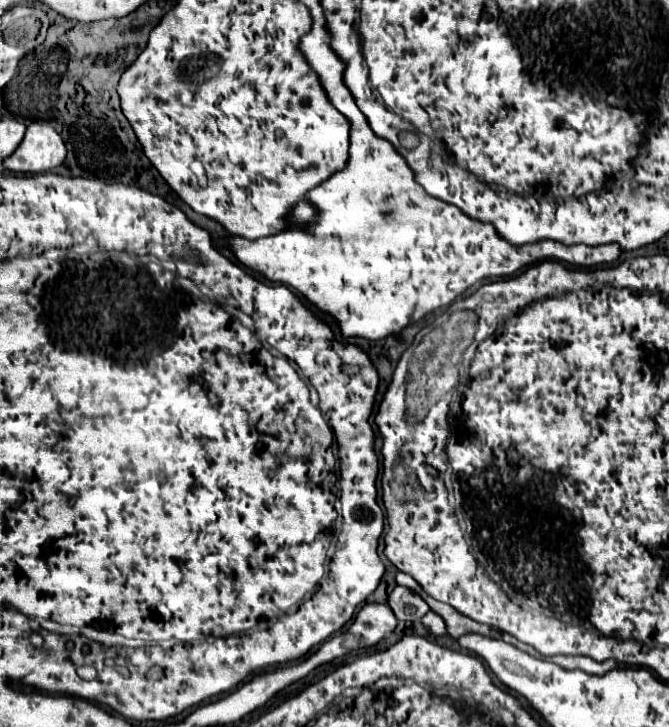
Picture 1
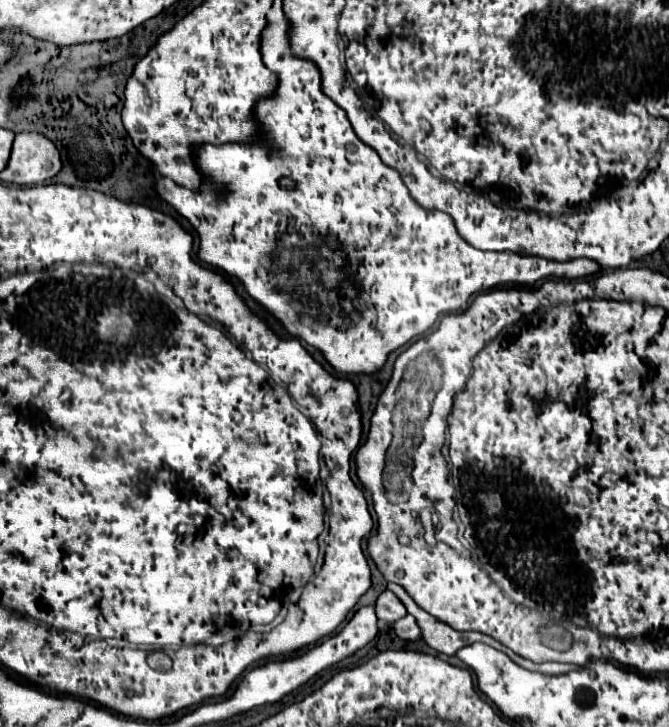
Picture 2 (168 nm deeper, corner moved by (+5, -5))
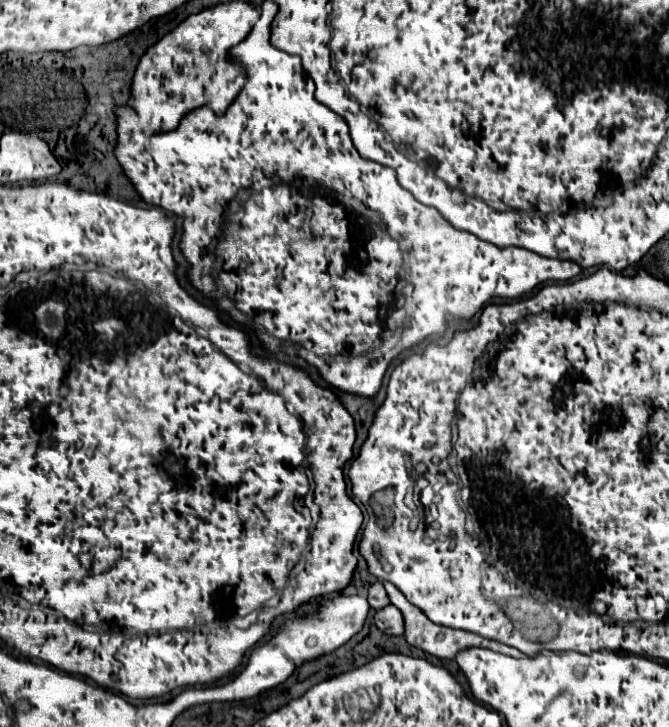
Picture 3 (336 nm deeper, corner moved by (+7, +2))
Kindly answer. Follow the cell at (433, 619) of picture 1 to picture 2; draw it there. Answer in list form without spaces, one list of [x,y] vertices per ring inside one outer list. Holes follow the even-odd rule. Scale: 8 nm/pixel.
[[[404,615],[402,619],[398,619],[394,625],[392,625],[394,633],[404,639],[404,641],[416,641],[420,639],[420,631],[418,631],[418,623],[414,623],[414,617],[412,615]]]

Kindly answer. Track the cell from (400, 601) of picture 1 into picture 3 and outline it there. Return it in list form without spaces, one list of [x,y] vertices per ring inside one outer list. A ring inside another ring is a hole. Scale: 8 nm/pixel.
[[[376,582],[376,584],[370,586],[370,590],[368,590],[368,602],[370,602],[370,606],[372,606],[374,610],[386,608],[386,606],[390,604],[388,594],[386,594],[386,590],[384,590],[384,586],[382,586],[380,582]]]

